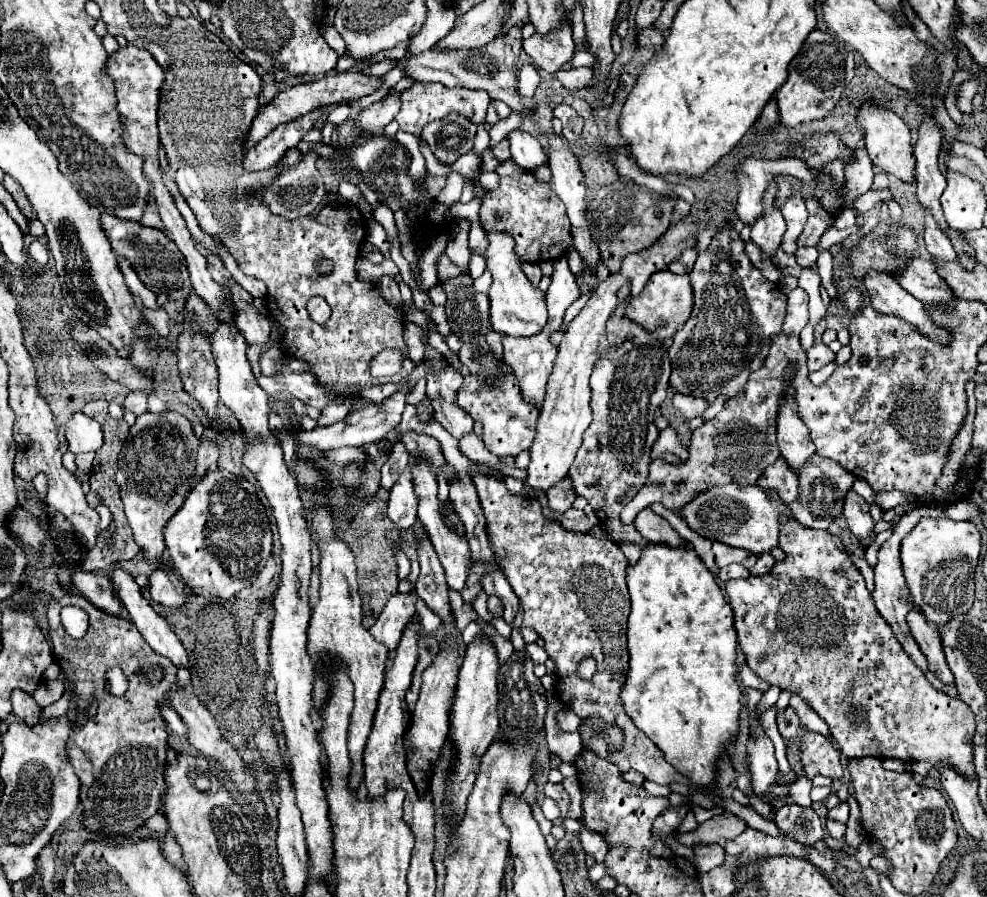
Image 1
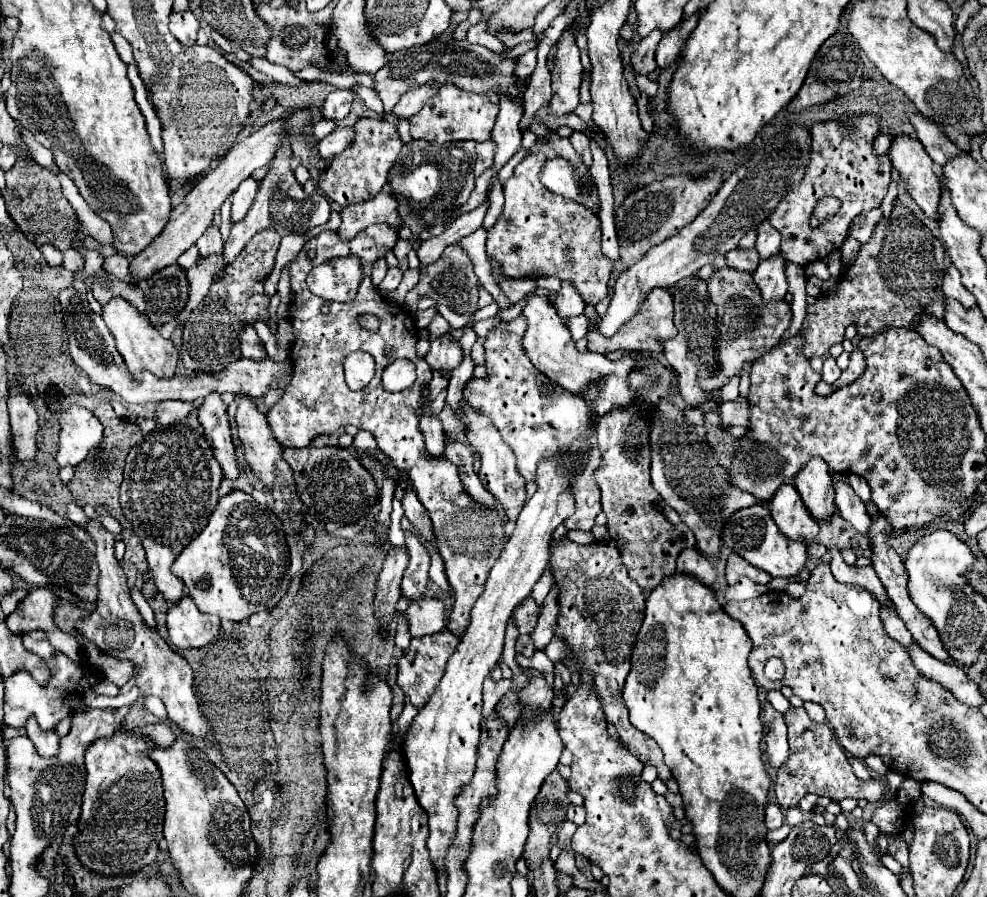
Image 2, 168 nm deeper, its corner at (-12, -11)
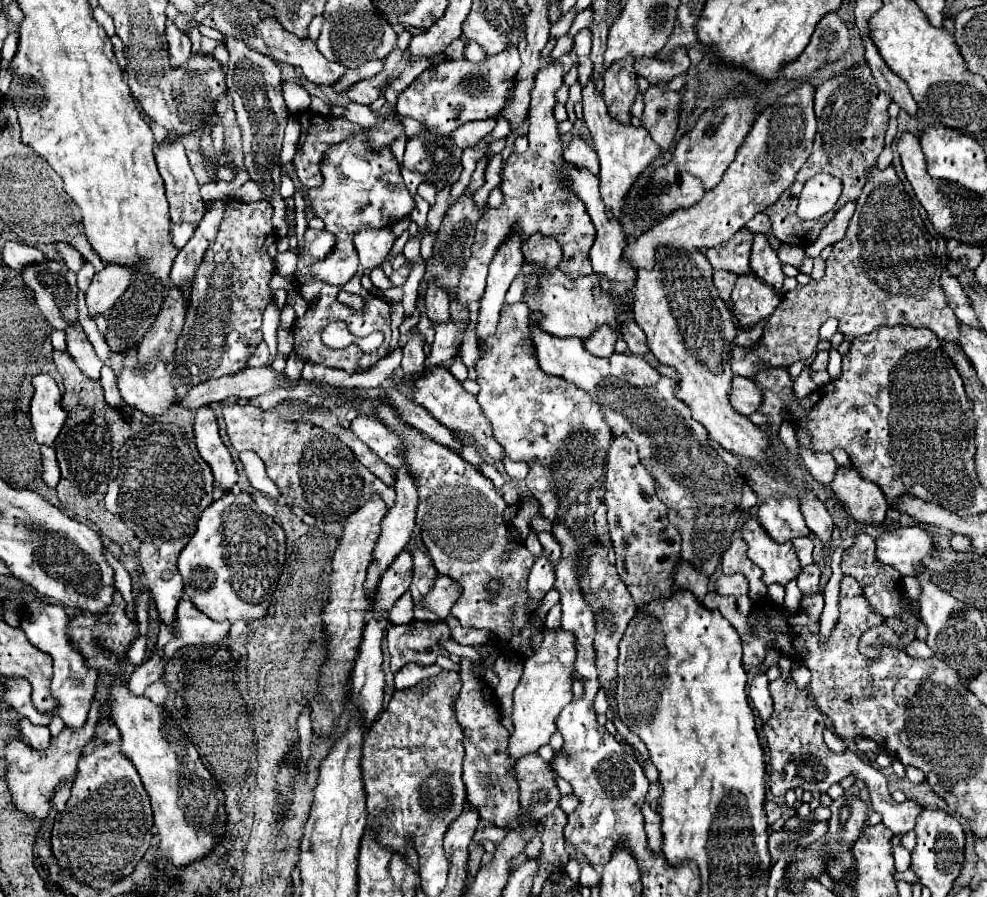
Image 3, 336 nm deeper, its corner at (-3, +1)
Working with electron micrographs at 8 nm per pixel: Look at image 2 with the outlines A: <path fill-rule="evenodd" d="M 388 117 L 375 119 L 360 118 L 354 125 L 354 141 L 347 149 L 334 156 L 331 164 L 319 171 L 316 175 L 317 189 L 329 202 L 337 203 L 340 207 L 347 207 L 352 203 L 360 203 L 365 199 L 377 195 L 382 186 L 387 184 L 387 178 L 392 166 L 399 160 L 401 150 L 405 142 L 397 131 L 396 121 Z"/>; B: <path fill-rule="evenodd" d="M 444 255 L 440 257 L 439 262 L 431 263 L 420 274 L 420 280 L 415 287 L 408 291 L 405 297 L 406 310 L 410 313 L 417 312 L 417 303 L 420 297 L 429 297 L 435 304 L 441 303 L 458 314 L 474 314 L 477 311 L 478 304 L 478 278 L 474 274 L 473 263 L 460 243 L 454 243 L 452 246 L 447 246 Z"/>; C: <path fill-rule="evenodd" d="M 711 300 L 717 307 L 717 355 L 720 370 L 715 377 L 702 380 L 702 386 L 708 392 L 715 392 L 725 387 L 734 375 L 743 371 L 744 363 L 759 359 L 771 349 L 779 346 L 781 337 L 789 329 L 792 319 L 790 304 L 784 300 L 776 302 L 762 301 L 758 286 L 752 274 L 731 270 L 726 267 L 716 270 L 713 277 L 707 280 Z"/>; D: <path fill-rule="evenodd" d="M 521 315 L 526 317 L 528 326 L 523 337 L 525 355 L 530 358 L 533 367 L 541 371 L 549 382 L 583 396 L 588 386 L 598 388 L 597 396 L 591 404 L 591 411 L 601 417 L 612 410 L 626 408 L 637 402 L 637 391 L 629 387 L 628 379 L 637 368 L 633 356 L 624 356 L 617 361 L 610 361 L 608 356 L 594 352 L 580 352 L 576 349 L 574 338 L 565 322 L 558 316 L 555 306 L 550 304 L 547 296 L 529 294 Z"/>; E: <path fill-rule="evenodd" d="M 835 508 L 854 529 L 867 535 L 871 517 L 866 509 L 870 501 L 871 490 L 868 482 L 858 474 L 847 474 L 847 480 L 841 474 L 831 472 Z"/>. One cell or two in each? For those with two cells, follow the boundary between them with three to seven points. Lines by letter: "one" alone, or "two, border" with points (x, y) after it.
A: one
B: one
C: one
D: one
E: two, border (847, 480), (849, 486), (866, 503)

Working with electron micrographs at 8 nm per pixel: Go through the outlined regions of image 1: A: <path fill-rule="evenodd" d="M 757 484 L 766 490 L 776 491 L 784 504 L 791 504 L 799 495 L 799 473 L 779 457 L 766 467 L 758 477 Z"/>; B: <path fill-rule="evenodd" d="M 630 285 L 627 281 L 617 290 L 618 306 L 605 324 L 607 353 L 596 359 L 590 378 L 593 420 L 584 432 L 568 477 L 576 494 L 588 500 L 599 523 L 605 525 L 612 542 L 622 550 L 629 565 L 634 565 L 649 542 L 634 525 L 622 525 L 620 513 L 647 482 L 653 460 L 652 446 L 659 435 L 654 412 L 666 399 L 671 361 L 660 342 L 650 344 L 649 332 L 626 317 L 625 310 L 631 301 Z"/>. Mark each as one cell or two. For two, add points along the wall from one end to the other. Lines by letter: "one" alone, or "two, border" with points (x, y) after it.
A: one
B: one

